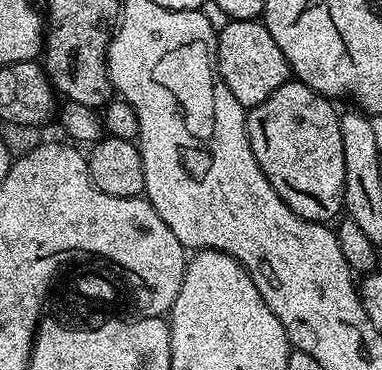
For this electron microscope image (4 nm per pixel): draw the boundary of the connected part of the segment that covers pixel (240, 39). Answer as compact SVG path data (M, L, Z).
M251 18L229 20L218 32L216 39L216 69L220 78L234 92L234 100L246 108L262 104L270 92L289 81L290 71L282 48L274 44L274 36L264 27L263 21Z

